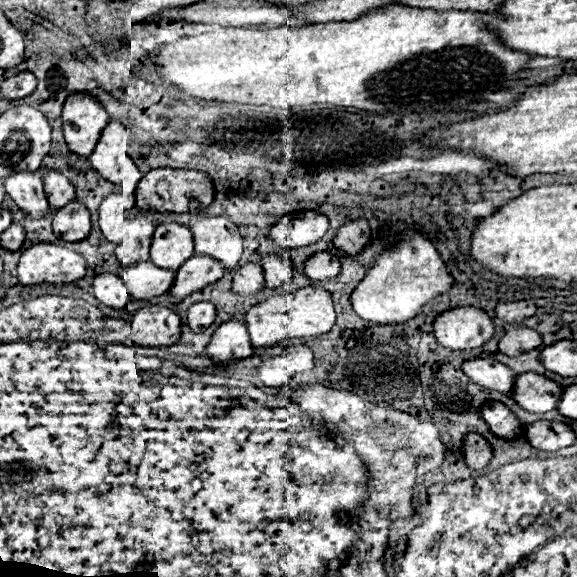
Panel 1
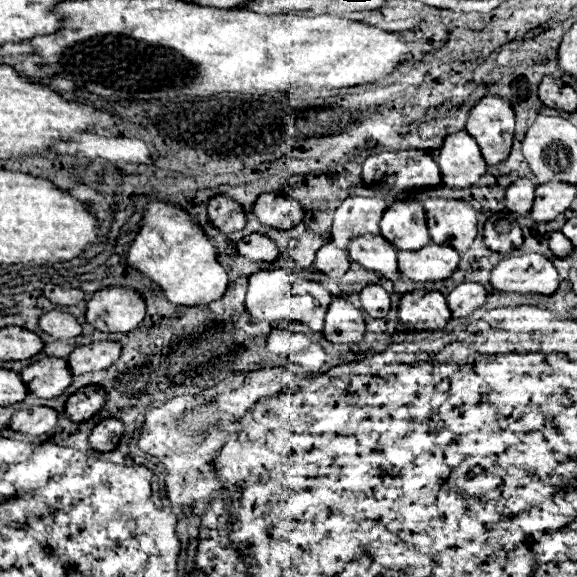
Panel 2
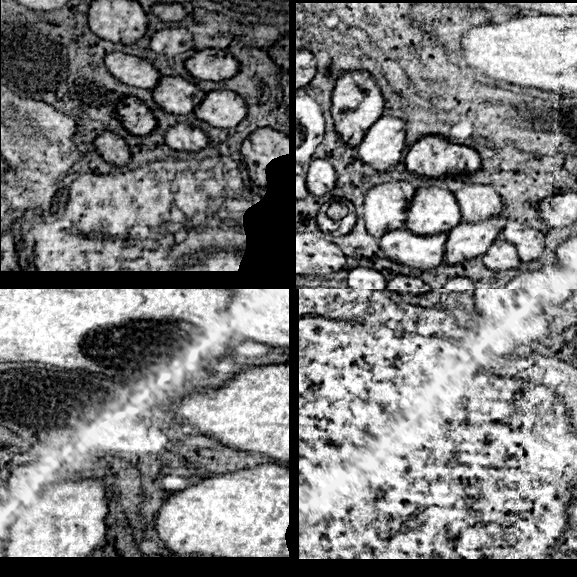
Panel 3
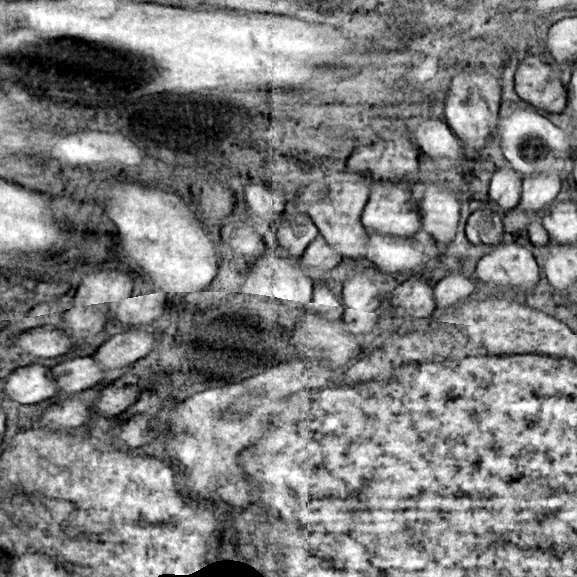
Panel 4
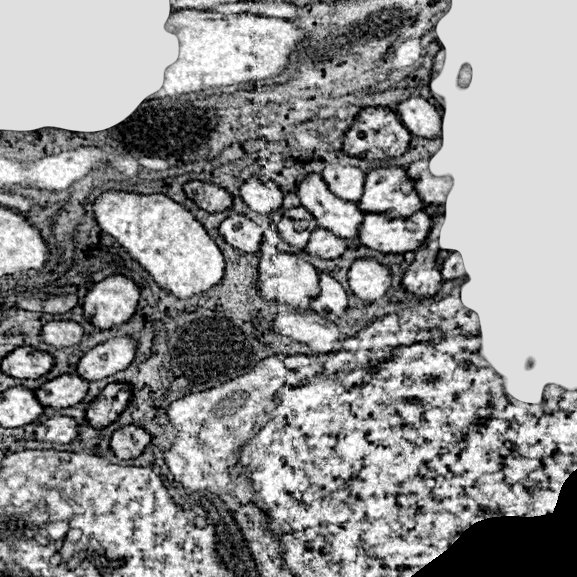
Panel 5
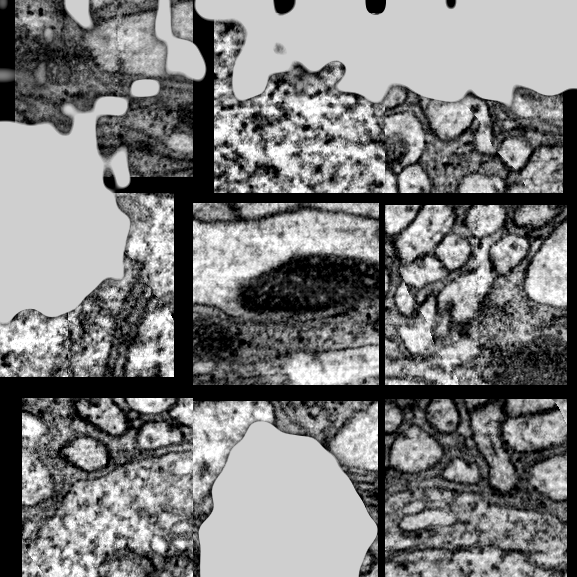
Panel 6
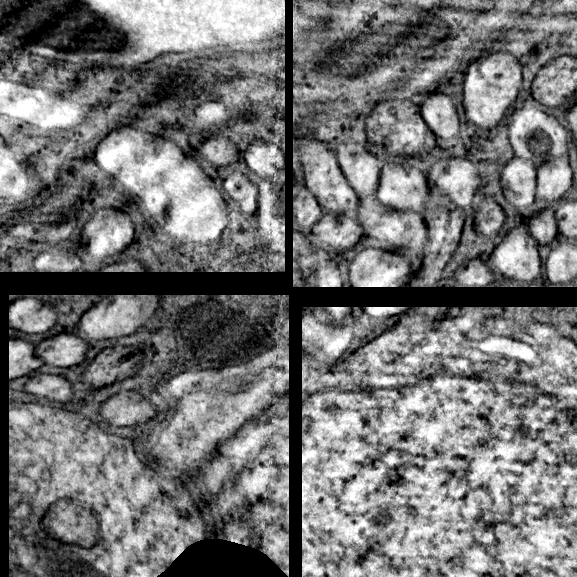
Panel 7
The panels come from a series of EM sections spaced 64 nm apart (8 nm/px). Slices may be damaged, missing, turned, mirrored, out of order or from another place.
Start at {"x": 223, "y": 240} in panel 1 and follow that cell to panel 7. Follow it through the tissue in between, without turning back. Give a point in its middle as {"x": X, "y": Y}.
{"x": 361, "y": 166}

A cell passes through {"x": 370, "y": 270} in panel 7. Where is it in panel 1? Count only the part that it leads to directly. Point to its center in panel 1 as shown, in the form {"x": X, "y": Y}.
{"x": 200, "y": 315}

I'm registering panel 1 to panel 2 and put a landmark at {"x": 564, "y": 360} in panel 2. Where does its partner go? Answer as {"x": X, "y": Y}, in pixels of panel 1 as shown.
{"x": 12, "y": 347}

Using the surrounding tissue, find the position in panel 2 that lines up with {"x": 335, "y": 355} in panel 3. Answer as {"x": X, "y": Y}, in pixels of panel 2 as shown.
{"x": 495, "y": 390}

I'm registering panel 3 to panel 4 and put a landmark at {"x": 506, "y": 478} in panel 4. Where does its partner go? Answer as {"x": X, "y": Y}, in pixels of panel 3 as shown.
{"x": 337, "y": 445}

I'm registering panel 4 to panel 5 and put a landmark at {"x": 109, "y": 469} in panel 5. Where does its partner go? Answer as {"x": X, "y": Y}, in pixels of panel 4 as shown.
{"x": 122, "y": 454}

